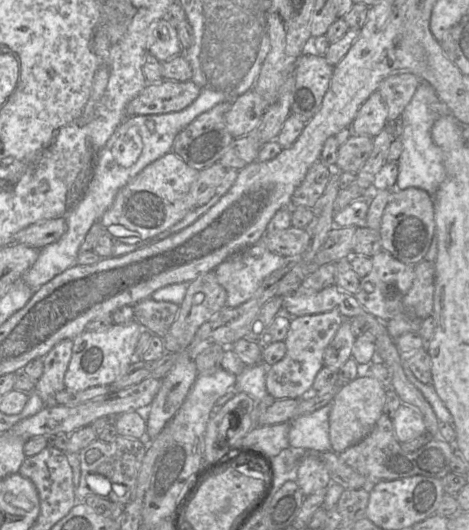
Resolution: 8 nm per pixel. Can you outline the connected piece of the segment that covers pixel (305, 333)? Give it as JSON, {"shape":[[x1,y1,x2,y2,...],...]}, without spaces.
{"shape":[[337,312,293,317,284,340,285,356,276,364,267,367,266,390,272,400,296,399,311,394,318,372,324,367,324,352,343,323]]}

